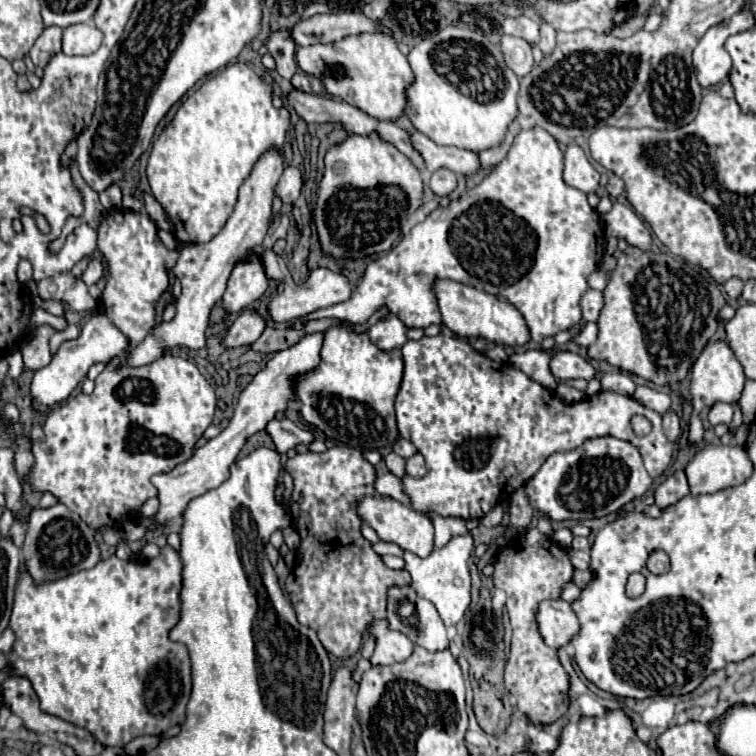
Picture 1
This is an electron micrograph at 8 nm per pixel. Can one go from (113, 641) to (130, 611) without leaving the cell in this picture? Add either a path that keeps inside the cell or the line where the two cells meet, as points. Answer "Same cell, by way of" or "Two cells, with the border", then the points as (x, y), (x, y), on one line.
Same cell, by way of (119, 626)

